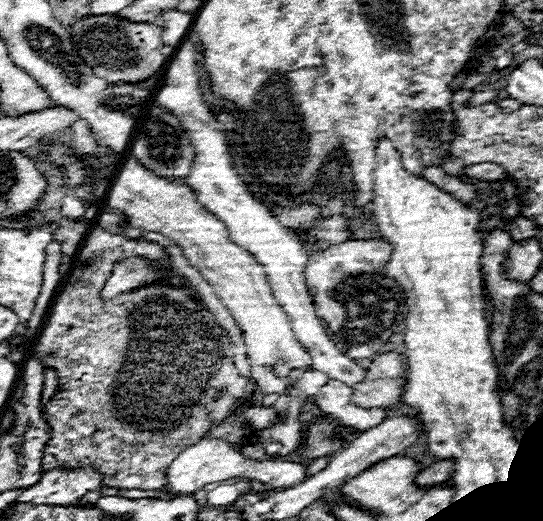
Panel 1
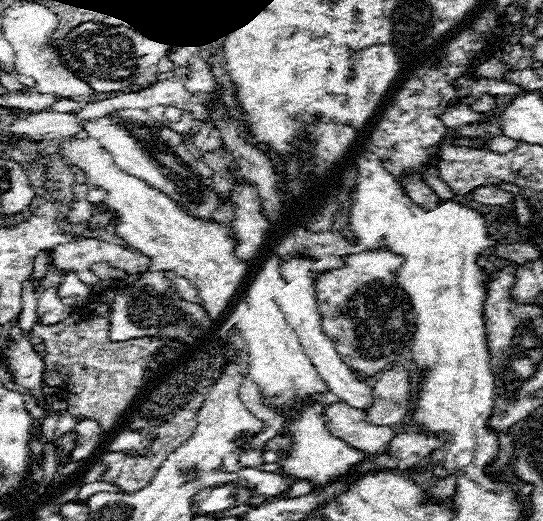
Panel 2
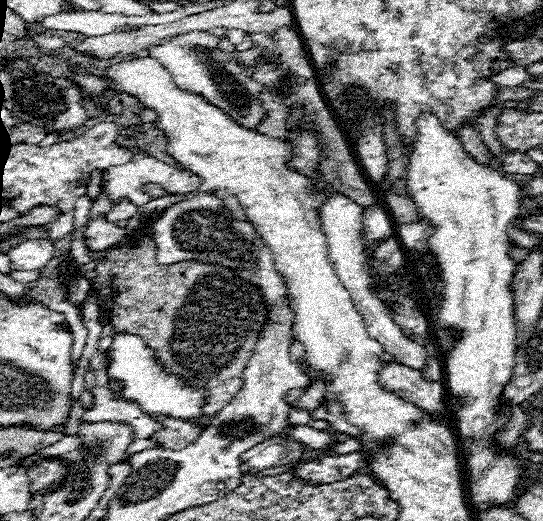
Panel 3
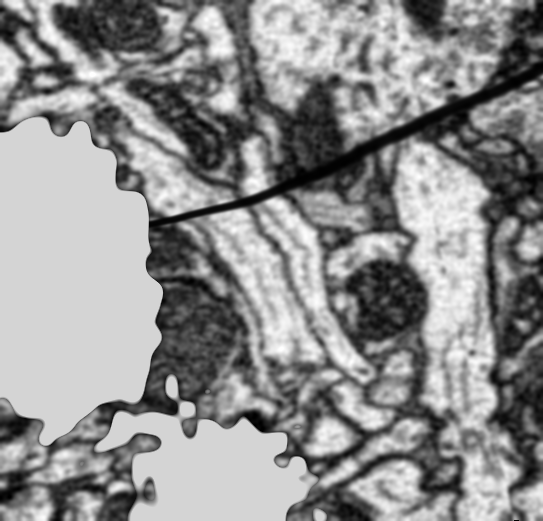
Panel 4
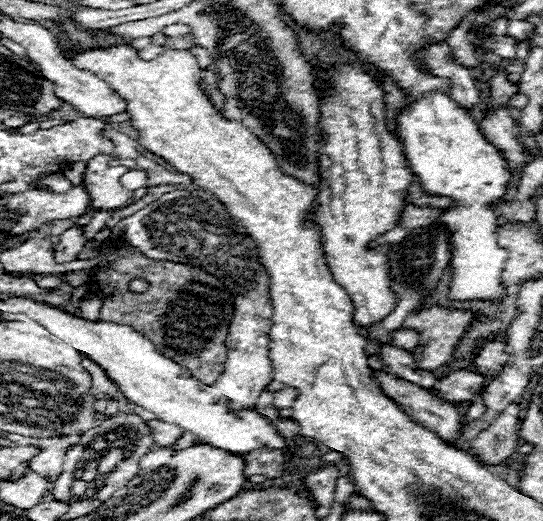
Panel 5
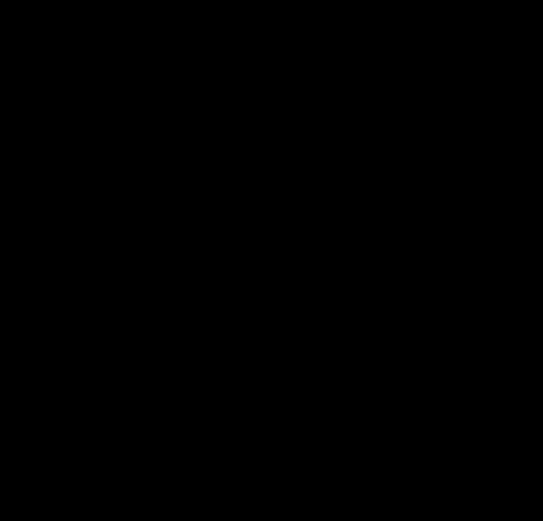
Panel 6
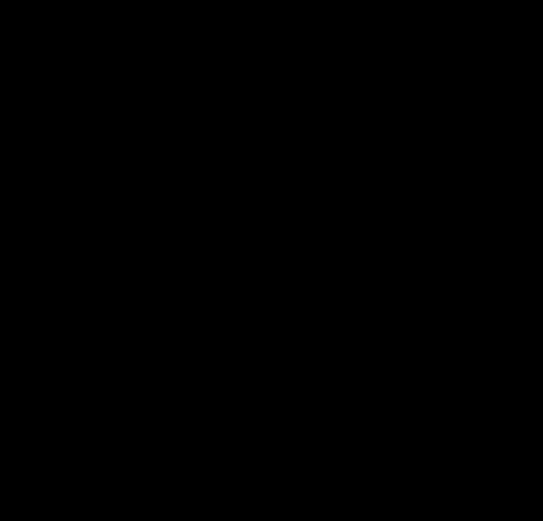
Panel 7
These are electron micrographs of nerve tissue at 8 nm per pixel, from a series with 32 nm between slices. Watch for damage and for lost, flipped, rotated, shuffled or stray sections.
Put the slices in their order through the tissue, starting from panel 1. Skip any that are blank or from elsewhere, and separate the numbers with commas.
1, 4, 2, 3, 5

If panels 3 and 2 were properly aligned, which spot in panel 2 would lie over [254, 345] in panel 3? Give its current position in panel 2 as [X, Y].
[205, 387]

